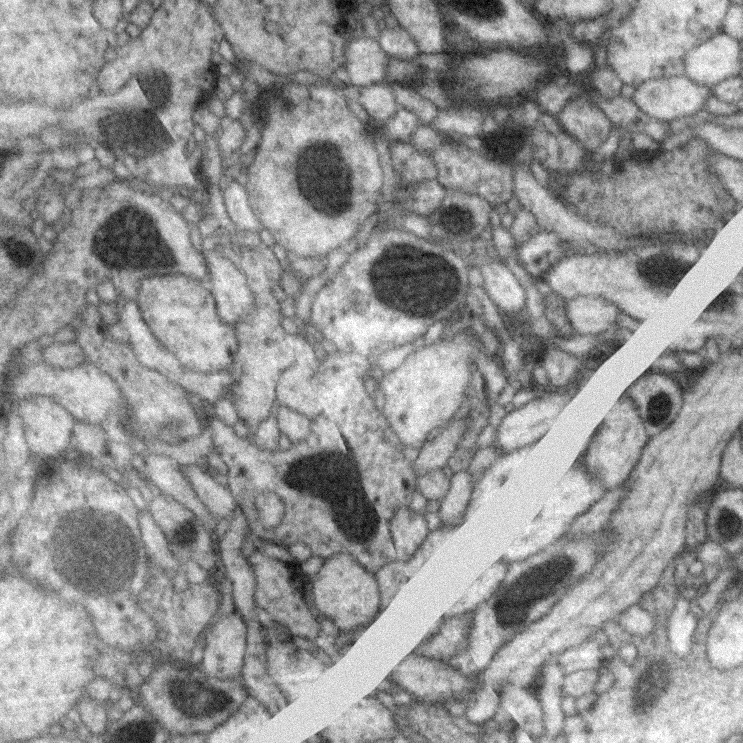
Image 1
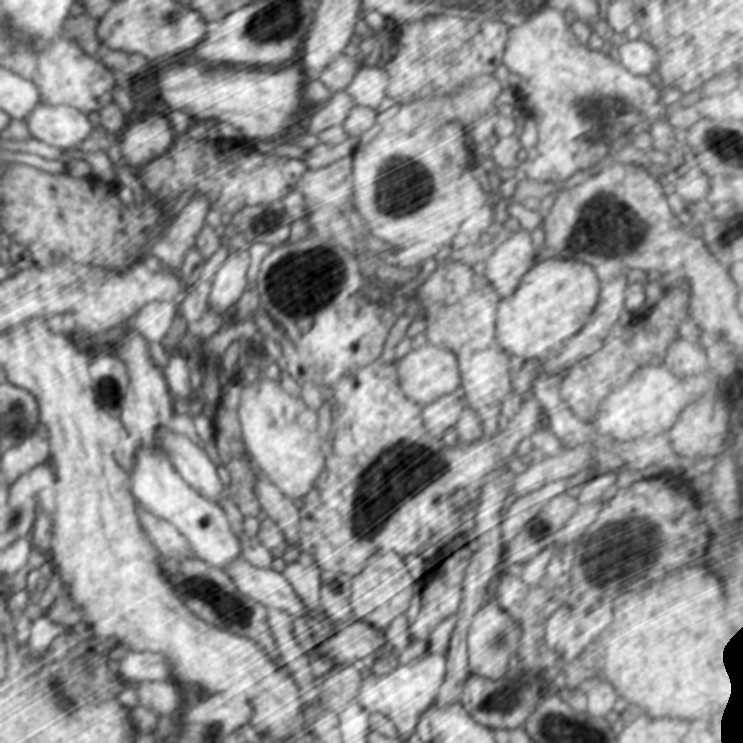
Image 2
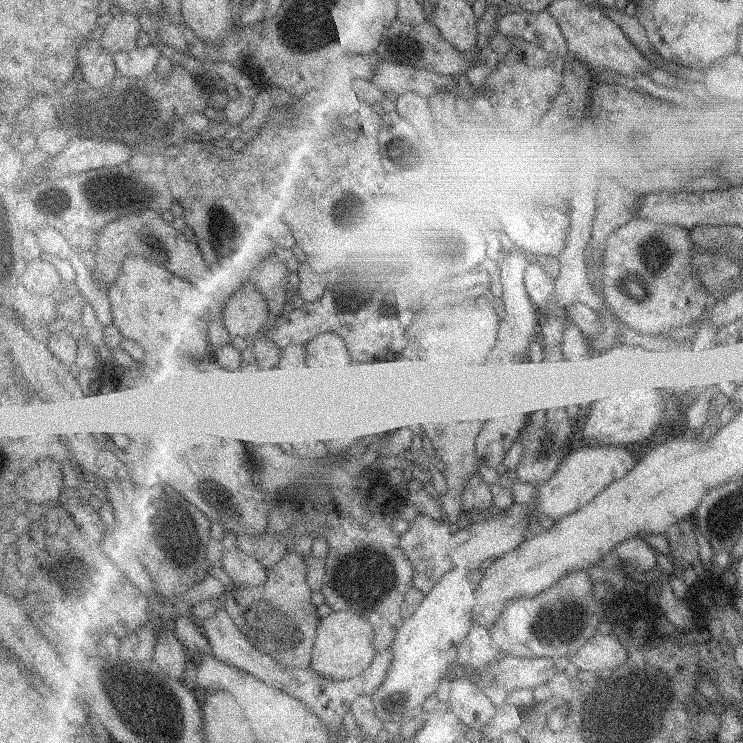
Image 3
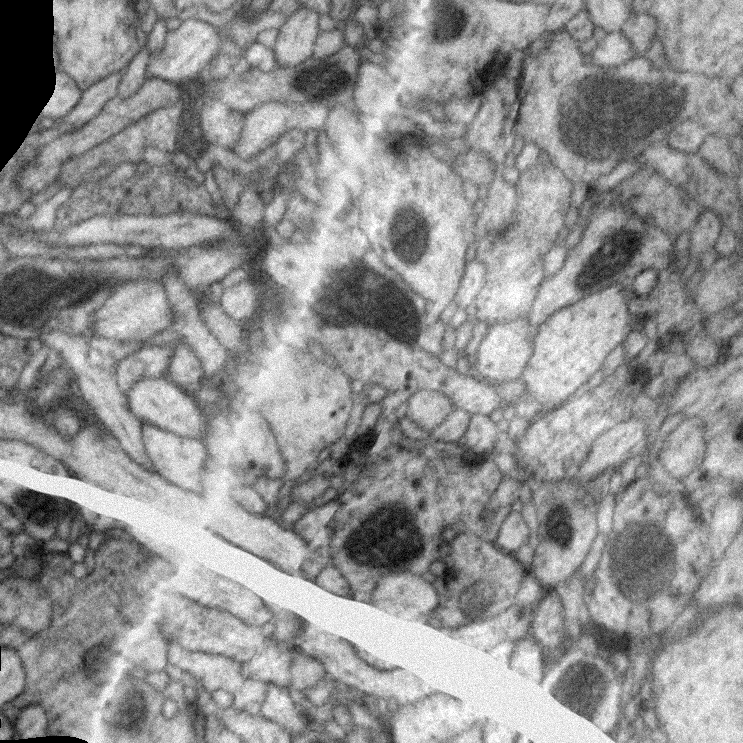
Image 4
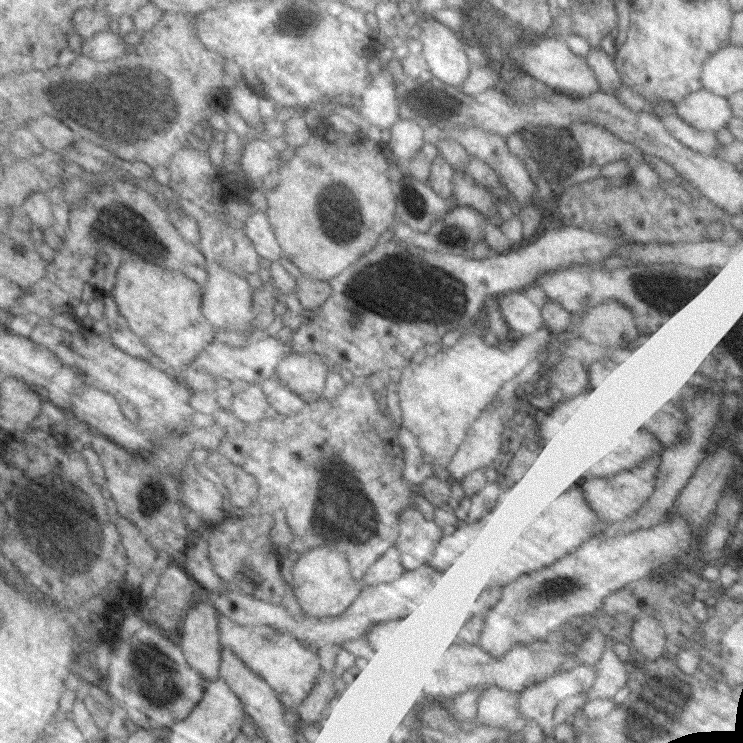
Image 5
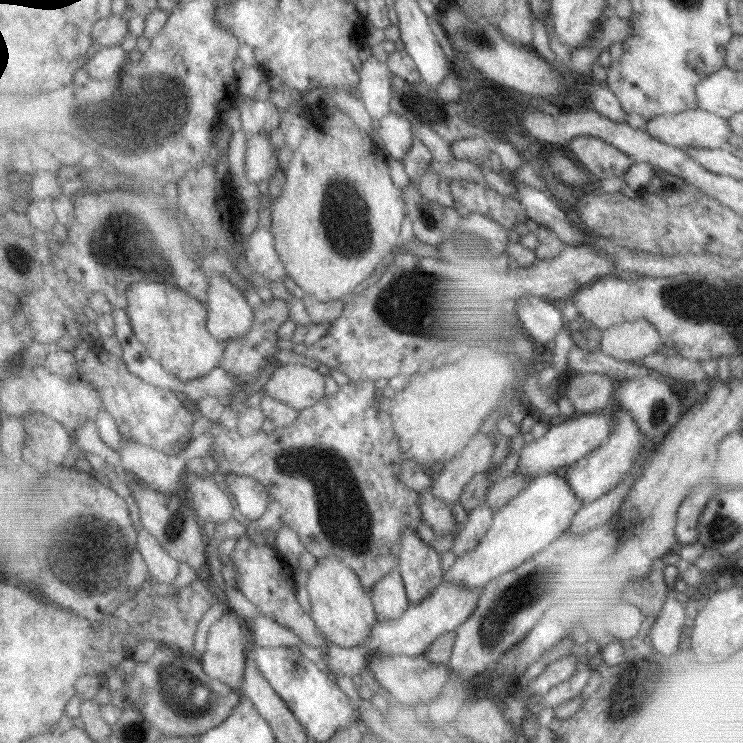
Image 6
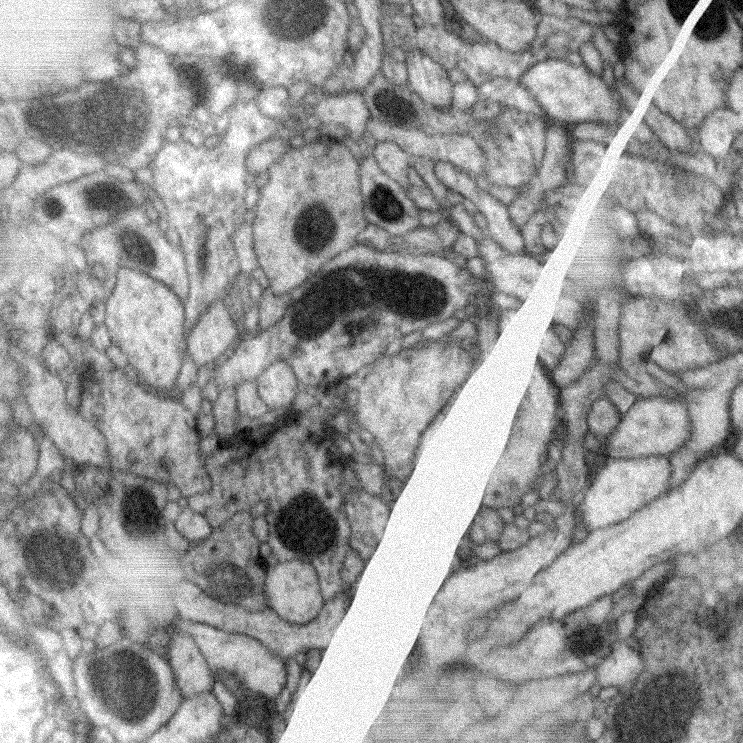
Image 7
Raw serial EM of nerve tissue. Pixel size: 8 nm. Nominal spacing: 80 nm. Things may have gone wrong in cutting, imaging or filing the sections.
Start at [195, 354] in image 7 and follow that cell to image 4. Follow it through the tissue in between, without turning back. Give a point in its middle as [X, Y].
[504, 351]

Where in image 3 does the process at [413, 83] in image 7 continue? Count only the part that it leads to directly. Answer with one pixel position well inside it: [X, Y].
[457, 18]

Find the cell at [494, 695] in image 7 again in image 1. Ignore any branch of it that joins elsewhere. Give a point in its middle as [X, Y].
[520, 708]

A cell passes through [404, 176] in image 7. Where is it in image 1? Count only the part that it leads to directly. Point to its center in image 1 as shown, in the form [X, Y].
[380, 102]

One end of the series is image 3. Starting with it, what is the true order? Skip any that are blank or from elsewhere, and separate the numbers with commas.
3, 7, 4, 5, 6, 1, 2

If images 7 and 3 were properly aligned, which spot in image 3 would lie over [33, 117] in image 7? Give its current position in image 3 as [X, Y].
[60, 111]

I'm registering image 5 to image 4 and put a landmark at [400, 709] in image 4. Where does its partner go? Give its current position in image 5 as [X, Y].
[298, 654]

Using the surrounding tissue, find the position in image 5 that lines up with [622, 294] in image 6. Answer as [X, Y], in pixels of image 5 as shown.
[595, 282]

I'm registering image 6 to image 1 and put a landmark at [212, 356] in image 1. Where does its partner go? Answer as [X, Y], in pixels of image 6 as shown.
[203, 361]

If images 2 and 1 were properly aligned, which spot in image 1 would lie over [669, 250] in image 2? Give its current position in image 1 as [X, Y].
[73, 263]

